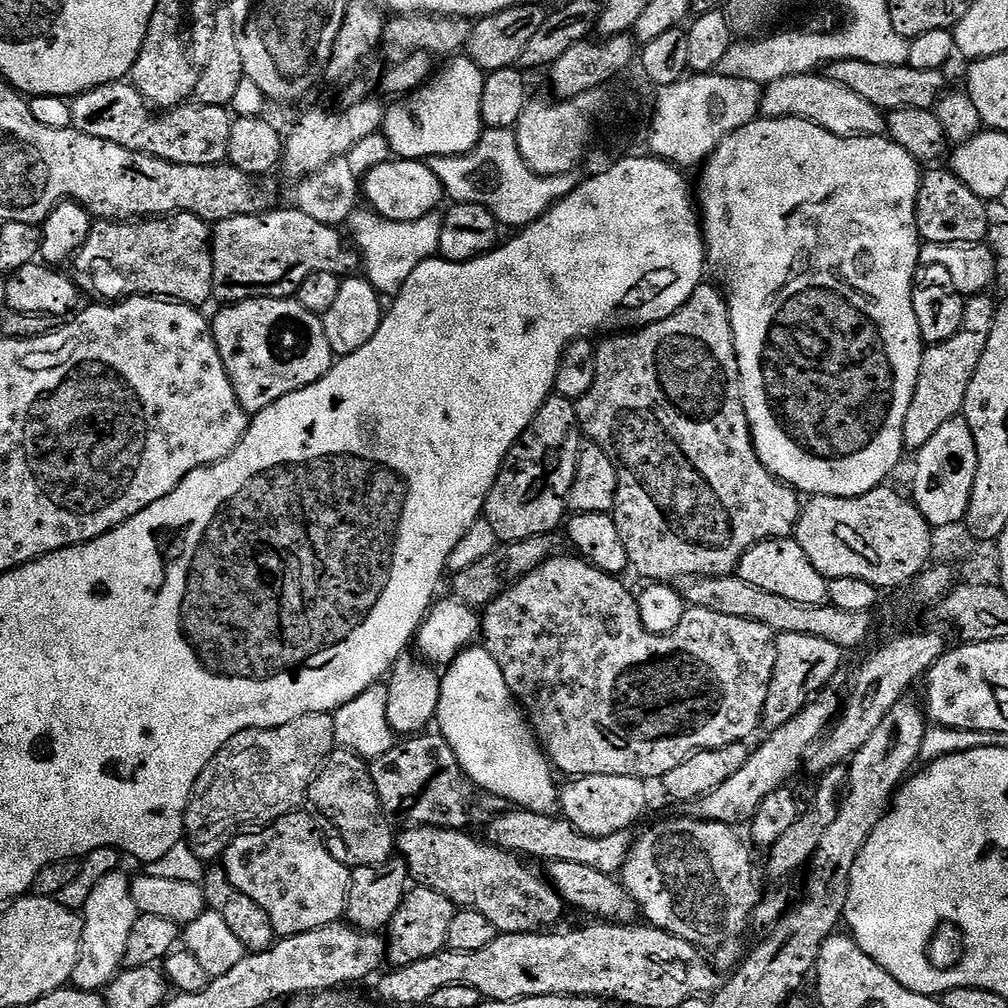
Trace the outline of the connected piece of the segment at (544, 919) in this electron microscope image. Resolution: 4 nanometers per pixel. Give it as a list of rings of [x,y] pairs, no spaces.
[[[418,824],[408,826],[398,836],[398,852],[406,862],[408,875],[421,888],[438,890],[457,909],[465,908],[483,914],[489,922],[494,922],[497,933],[522,934],[523,932],[539,932],[551,929],[564,916],[566,905],[564,899],[556,893],[556,889],[543,875],[540,876],[515,852],[505,852],[491,842],[483,839],[475,840],[467,836],[467,831],[459,828],[435,828],[432,825]]]

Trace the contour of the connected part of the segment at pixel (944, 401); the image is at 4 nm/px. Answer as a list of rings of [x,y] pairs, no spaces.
[[[988,294],[971,297],[965,303],[958,334],[954,334],[954,338],[946,338],[946,342],[941,344],[925,347],[918,370],[918,382],[914,386],[914,398],[910,402],[910,410],[906,410],[906,422],[902,422],[902,438],[909,453],[920,452],[944,423],[963,413],[966,390],[978,370],[986,342],[990,342],[990,330],[994,330],[998,304],[990,297]]]

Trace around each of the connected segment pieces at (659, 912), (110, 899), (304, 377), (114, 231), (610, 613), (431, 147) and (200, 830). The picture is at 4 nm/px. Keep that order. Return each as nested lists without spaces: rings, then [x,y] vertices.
[[[681,815],[680,820],[664,820],[660,824],[661,832],[655,836],[654,833],[648,832],[644,837],[635,841],[632,853],[629,854],[628,860],[622,869],[622,883],[624,889],[628,891],[634,898],[637,909],[644,912],[643,919],[647,921],[653,928],[661,928],[670,934],[674,934],[678,938],[682,938],[686,942],[696,945],[701,950],[709,950],[708,948],[716,948],[719,944],[724,944],[727,940],[732,940],[735,936],[740,936],[748,928],[748,923],[753,923],[756,914],[756,905],[759,904],[762,895],[762,888],[756,885],[756,868],[752,865],[753,849],[739,836],[735,827],[726,824],[715,824],[714,822],[702,822],[701,820],[693,820],[692,817]]]
[[[117,870],[106,874],[98,886],[94,886],[94,894],[86,898],[86,906],[82,909],[82,938],[80,939],[80,957],[72,971],[71,983],[87,992],[100,992],[108,987],[108,983],[121,971],[128,955],[130,930],[134,930],[134,922],[138,913],[132,897],[132,880]]]
[[[295,298],[238,300],[221,308],[224,309],[210,320],[212,337],[244,412],[261,412],[266,406],[278,402],[278,398],[286,398],[286,394],[294,394],[318,382],[332,369],[334,353],[326,338],[323,319],[310,314],[310,310],[306,310],[306,306],[299,304]]]
[[[189,212],[172,216],[140,218],[135,222],[97,219],[86,242],[74,257],[75,275],[85,280],[104,302],[119,302],[133,296],[154,296],[177,304],[204,306],[213,299],[214,262],[212,261],[212,228],[209,221]]]
[[[557,554],[551,556],[542,566],[530,570],[526,578],[511,584],[501,596],[494,598],[483,609],[480,621],[483,647],[502,666],[506,682],[510,686],[516,703],[526,713],[529,724],[540,741],[548,759],[557,773],[565,772],[568,778],[593,776],[594,774],[618,774],[633,776],[645,782],[659,781],[674,766],[682,766],[686,758],[702,750],[714,750],[731,744],[751,741],[756,727],[761,727],[764,719],[764,707],[770,690],[770,682],[776,665],[776,637],[762,622],[750,622],[746,618],[729,618],[726,614],[714,614],[714,610],[702,610],[689,607],[684,617],[672,633],[650,633],[639,617],[637,597],[623,583],[623,579],[598,570],[593,564],[587,564],[575,554]]]
[[[460,54],[449,59],[444,69],[437,71],[415,92],[407,93],[397,104],[388,104],[384,113],[382,136],[392,147],[391,155],[402,160],[429,161],[434,156],[464,156],[472,152],[480,141],[480,133],[485,131],[482,122],[482,86],[486,73],[467,55]]]
[[[315,712],[277,728],[258,728],[234,737],[212,759],[202,787],[192,791],[184,836],[194,854],[212,862],[215,856],[223,857],[228,841],[242,830],[259,830],[297,811],[337,747],[335,721],[335,715]]]

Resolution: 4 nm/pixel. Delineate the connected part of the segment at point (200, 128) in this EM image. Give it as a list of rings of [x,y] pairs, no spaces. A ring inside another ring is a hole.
[[[114,80],[71,97],[72,127],[90,138],[102,138],[126,146],[126,150],[156,156],[171,164],[210,166],[223,164],[230,150],[230,126],[234,116],[218,104],[185,102],[178,108],[156,111],[135,84]]]

